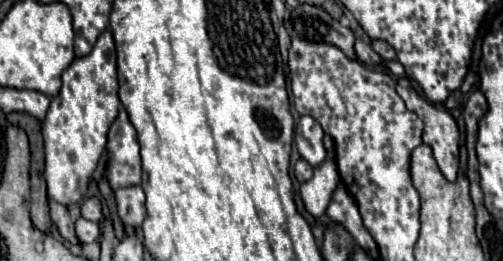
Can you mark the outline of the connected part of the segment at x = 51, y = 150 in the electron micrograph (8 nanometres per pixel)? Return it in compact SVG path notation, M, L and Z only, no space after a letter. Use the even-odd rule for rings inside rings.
M110 32L100 34L92 52L76 58L62 74L62 90L51 100L42 122L46 168L44 178L48 184L48 198L58 204L78 204L88 188L88 182L98 166L106 146L106 134L118 114L118 76L116 76L116 48Z

